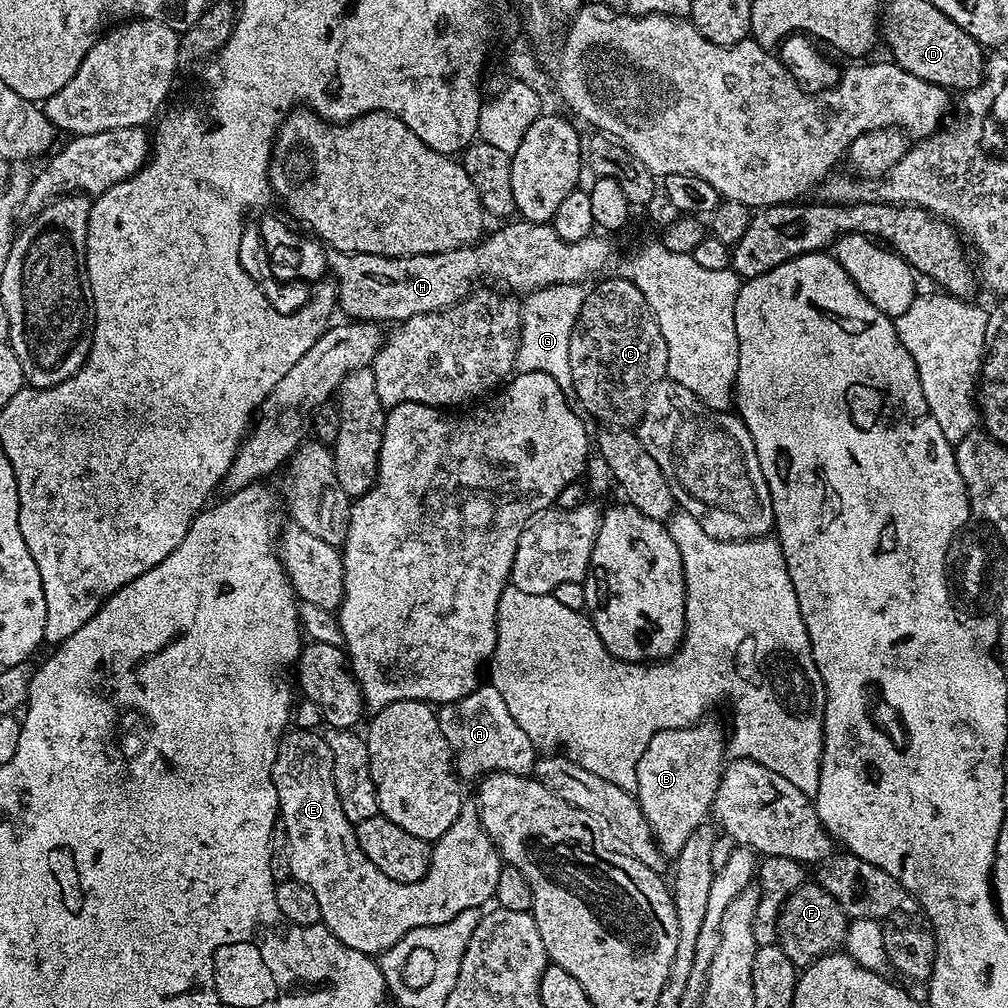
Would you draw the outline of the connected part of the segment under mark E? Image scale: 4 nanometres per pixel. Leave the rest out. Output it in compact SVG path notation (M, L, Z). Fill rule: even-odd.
M304 728L285 731L280 737L274 758L272 781L280 803L278 816L286 826L288 835L291 879L302 882L302 886L310 886L310 891L318 898L320 919L324 927L329 928L346 946L359 952L379 954L410 934L410 930L450 922L450 918L462 914L462 910L484 908L487 900L491 901L495 897L498 874L502 867L500 851L486 834L475 803L461 803L454 826L450 826L450 830L446 830L446 834L442 834L432 844L432 861L424 877L418 882L403 884L386 878L386 874L382 874L382 870L378 870L378 866L374 866L374 862L362 854L355 827L346 818L346 814L342 814L342 802L338 802L338 794L334 790L330 746L326 746L319 731Z

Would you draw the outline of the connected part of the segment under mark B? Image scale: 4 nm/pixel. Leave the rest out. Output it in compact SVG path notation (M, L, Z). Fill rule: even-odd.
M711 718L685 728L662 730L650 738L636 767L634 795L665 857L675 858L682 850L682 842L709 819L725 763L726 732Z

